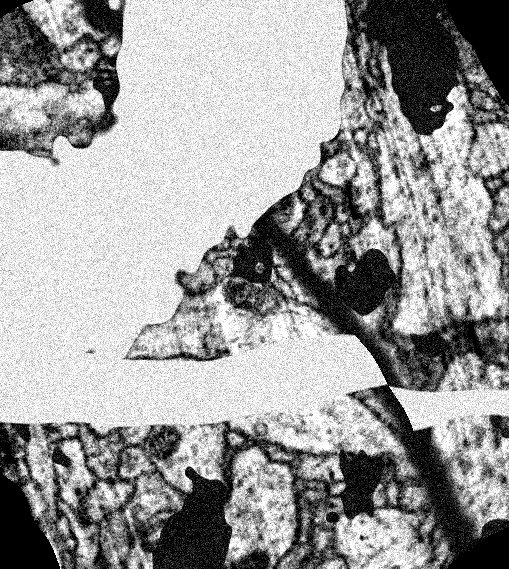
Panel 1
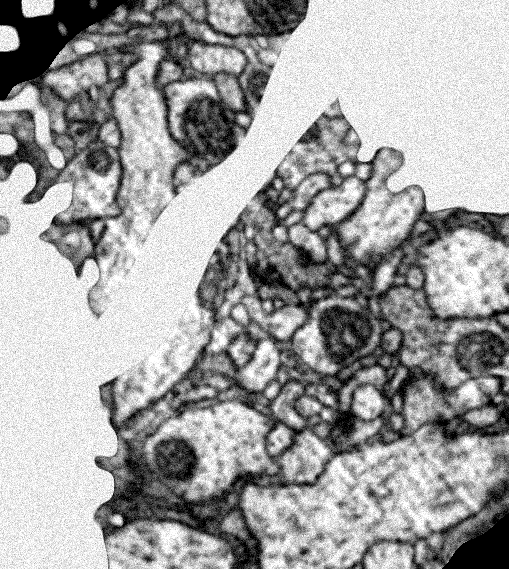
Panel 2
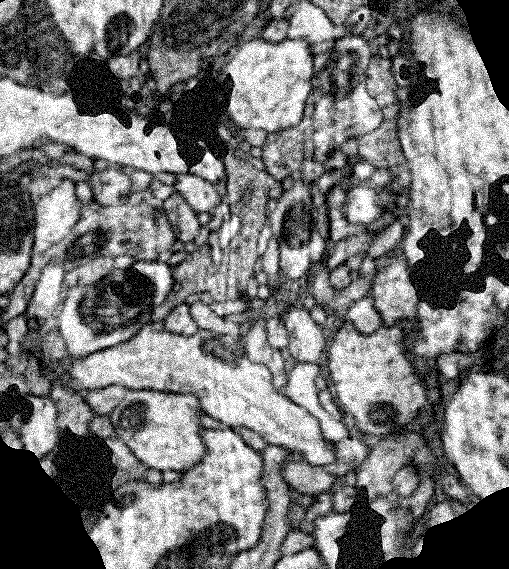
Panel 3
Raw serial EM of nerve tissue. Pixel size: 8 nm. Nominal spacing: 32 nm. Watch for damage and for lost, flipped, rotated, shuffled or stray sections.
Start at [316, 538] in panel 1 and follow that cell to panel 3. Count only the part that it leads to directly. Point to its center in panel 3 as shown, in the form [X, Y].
[296, 540]

